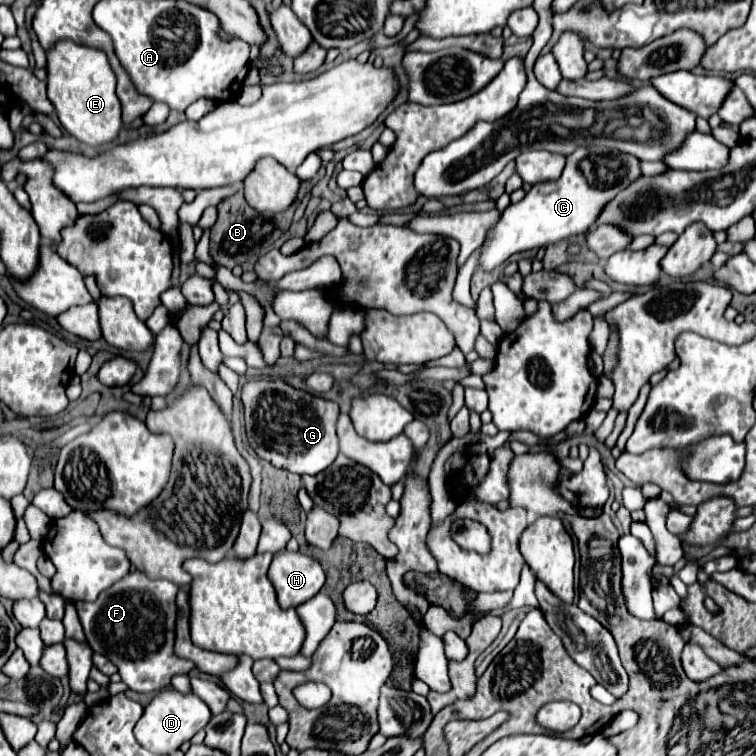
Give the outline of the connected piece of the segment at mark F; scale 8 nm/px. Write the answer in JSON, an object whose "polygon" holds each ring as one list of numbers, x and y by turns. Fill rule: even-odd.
{"polygon":[[130,569,126,577,102,591,96,601,78,601,78,617,94,653,108,657,122,675,122,681,138,693,160,691,170,685,172,675,188,673,194,663,174,653,178,585,168,579,148,579,142,571]]}

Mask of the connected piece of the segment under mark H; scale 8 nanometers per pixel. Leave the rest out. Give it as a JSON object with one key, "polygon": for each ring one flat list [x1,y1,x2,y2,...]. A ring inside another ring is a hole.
{"polygon":[[282,549,276,553,268,575,276,589,278,603,284,607,298,607,302,601,312,599,324,585,320,563,300,551]]}

